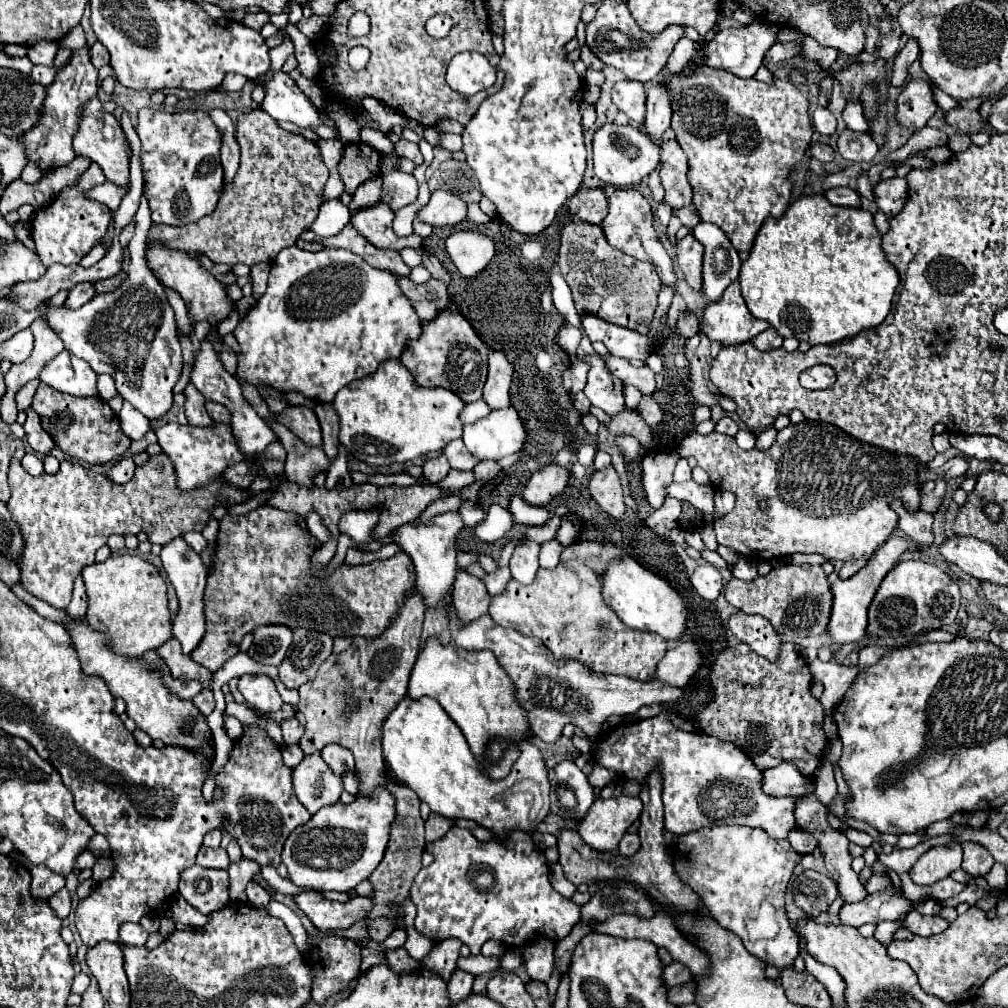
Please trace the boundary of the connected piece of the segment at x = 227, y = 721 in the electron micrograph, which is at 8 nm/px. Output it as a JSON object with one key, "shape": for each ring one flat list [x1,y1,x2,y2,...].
{"shape":[[225,716,223,718,223,728,225,728,225,734,231,738,231,740,237,740,241,736,241,722,235,720,235,716]]}

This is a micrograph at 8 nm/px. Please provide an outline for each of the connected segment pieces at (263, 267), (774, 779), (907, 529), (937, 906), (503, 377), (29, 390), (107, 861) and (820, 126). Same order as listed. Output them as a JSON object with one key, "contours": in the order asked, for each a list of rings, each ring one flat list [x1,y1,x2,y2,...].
{"contours":[[[259,263,251,267,252,295,256,301,265,293,269,270,269,264,265,263]],[[785,762,763,772,761,790,769,796,803,796,805,792,815,790,815,780,801,776,793,764]],[[895,498,891,502,891,508,899,516,899,528,907,536,911,536,919,548,925,548,933,542,933,532,931,532,933,516,931,514,927,514,923,510,909,510,909,508,905,508,903,500,899,500,899,498]],[[925,900,925,902,915,904,913,908,915,908,917,912,921,912,921,914,937,914,937,912,943,908,943,904,941,904,939,900]],[[491,352,489,356,489,378,483,388,483,400,491,410,509,408,509,386,513,368,503,352]],[[35,378,35,380,31,380,31,382,27,382,25,386,19,388,19,392,17,392,17,408,19,408,19,410,29,408,31,398,33,398,33,394,35,394,35,390,37,390,39,384,41,384,41,380]],[[99,857,92,867,93,879,96,882,101,882,113,874,113,861,111,858]],[[817,108,813,112,813,126,815,126,815,130,819,134,831,136,837,130,837,120,835,120,835,116,827,108]]]}

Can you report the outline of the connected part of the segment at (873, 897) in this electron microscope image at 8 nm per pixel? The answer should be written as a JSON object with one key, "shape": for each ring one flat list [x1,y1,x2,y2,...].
{"shape":[[889,886,883,892,869,894,863,902,857,904,845,904,839,912,843,926,859,928,867,922,879,924,883,920,897,920,905,916,911,910,911,904,903,892,893,892,893,886]]}

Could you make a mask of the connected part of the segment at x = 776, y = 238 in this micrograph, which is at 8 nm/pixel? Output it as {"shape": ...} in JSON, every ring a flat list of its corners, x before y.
{"shape":[[817,194,795,200,781,218,769,218,761,226,749,258,741,264,739,284,747,308,755,318,767,320,783,338,797,336,797,340,815,346,833,344,881,324,899,286,899,272,881,248,881,234,871,212,831,206,825,196]]}

